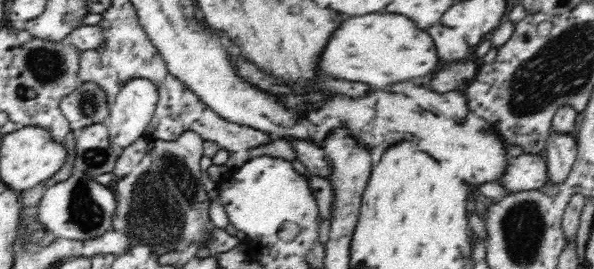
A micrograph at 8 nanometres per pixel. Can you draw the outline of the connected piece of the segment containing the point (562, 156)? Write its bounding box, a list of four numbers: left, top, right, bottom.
[543,135,577,186]

